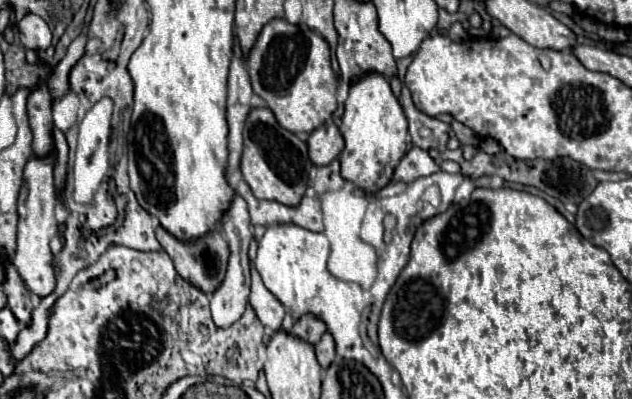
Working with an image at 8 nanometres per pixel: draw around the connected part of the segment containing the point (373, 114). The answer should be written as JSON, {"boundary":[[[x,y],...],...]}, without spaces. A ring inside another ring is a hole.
{"boundary":[[[366,72],[362,78],[350,84],[348,98],[344,102],[344,116],[340,132],[346,140],[346,148],[340,154],[342,178],[354,182],[368,194],[376,194],[384,188],[400,158],[406,154],[408,122],[398,98],[392,94],[388,80],[378,72]]]}

